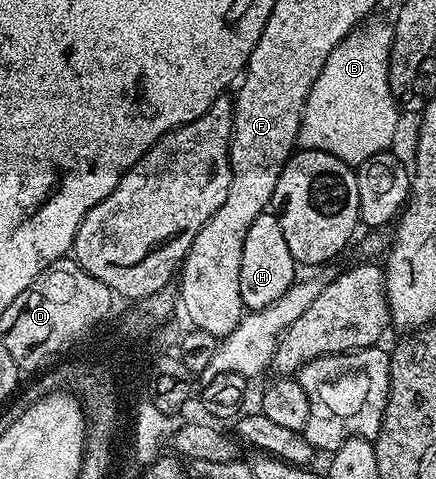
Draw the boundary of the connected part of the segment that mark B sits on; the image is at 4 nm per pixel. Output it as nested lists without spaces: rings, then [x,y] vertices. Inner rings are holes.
[[[370,19],[361,27],[350,33],[337,45],[332,51],[332,55],[328,55],[328,63],[324,63],[324,67],[320,71],[320,75],[316,79],[316,83],[312,83],[312,91],[308,95],[306,105],[302,108],[302,126],[298,129],[298,136],[296,138],[297,144],[302,149],[319,149],[328,155],[336,155],[336,159],[346,162],[351,167],[357,167],[362,162],[367,161],[372,155],[377,153],[387,152],[391,148],[390,145],[394,141],[394,136],[398,133],[398,105],[396,102],[396,95],[391,91],[388,83],[388,63],[390,62],[390,48],[392,47],[392,39],[394,38],[394,26],[389,20],[374,21]]]

